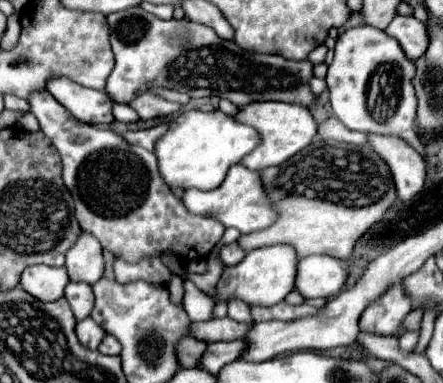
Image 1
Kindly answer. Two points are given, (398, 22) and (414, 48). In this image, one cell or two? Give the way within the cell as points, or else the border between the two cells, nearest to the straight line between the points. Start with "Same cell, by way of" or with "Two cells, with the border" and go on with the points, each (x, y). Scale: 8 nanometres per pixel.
Same cell, by way of (402, 36)

